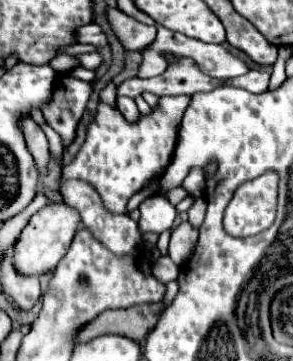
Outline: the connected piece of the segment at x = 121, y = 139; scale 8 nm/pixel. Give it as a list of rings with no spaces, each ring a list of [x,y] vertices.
[[[184,95],[162,97],[158,109],[154,109],[146,117],[140,117],[138,123],[128,123],[126,119],[122,119],[122,113],[118,109],[100,103],[96,119],[88,127],[86,143],[72,159],[72,163],[64,167],[64,177],[88,181],[100,193],[106,209],[114,213],[126,213],[128,199],[148,181],[162,175],[164,167],[172,161],[178,125],[188,103],[190,97]]]

